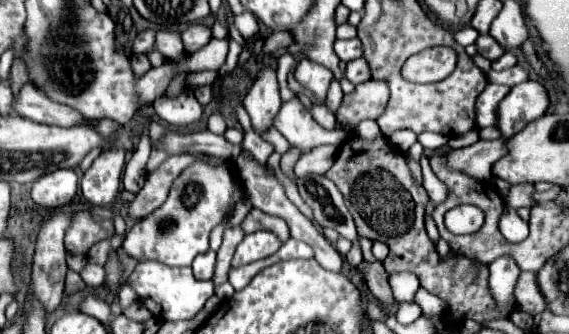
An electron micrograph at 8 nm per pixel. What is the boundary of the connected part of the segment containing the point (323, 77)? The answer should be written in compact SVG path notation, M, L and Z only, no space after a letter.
M303 58L297 68L295 68L295 78L305 86L309 88L311 92L315 92L315 96L319 100L325 100L327 96L327 88L329 88L329 82L333 78L331 70L317 64L317 62L309 62L309 58Z

